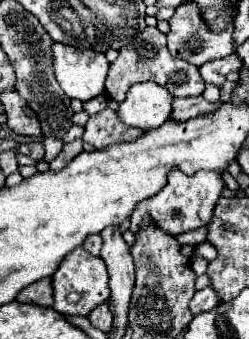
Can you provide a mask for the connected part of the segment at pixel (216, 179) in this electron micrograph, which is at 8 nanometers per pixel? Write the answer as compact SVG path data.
M172 171L168 185L152 199L146 199L138 205L138 209L134 211L134 215L130 218L130 231L138 233L144 225L146 219L150 219L158 229L170 233L170 235L180 235L198 227L204 227L206 223L210 223L210 215L212 215L212 207L216 205L220 193L222 193L222 177L220 171L198 171L198 175L180 175L180 171Z

